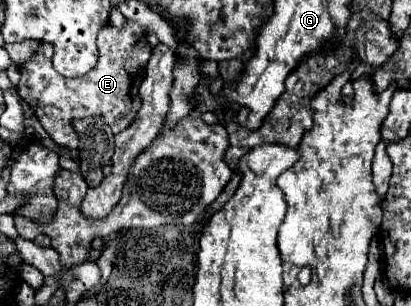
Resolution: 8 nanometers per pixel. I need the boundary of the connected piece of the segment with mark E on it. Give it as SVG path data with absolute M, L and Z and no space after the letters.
M127 21L119 29L105 25L97 35L97 47L99 47L97 65L87 75L77 79L63 77L55 71L51 43L41 43L37 53L19 67L21 69L21 81L17 85L19 95L31 105L31 109L39 117L39 123L51 135L51 139L55 143L73 149L71 151L73 157L77 155L75 151L77 135L71 127L73 119L103 115L107 117L105 123L113 129L113 133L119 133L129 127L129 123L135 119L135 113L141 105L139 83L145 77L145 65L151 55L145 31L133 21Z

